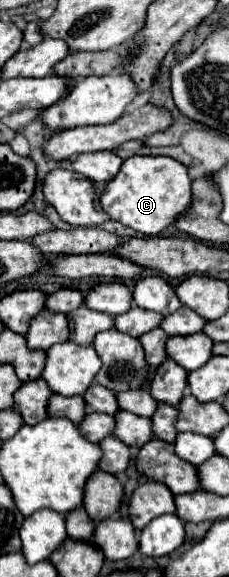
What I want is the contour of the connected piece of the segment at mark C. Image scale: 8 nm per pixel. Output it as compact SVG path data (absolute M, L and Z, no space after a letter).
M133 155L125 159L119 173L105 183L99 201L111 221L143 235L159 235L165 227L173 225L175 217L191 207L191 179L187 167L171 157Z

